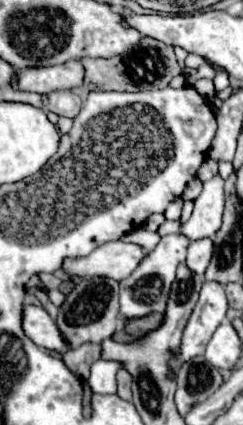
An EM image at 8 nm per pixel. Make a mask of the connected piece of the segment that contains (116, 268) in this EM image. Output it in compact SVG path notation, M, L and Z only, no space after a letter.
M107 242L85 258L65 260L63 270L71 276L107 276L113 280L125 280L143 260L147 252L139 244L131 242Z

